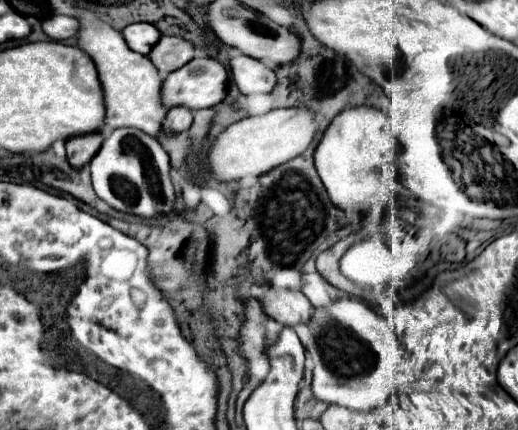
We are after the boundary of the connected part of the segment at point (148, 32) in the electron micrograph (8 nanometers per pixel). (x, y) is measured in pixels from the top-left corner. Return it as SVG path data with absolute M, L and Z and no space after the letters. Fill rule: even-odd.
M132 23L122 31L128 47L140 55L148 55L160 39L160 31L150 23Z

